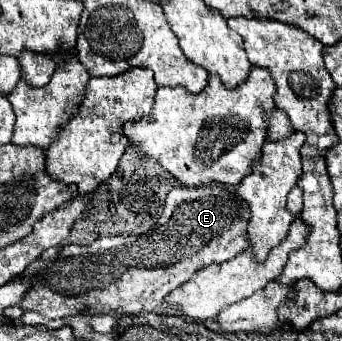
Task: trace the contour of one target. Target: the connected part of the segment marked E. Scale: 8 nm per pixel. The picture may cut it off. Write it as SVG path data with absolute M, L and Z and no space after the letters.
M218 182L190 190L172 188L168 192L162 216L158 218L154 230L148 234L98 238L90 246L62 246L54 260L36 260L34 268L38 268L38 282L28 288L22 300L22 308L44 314L46 318L66 318L78 314L132 314L156 308L156 304L166 294L188 282L200 268L226 262L242 250L250 248L250 208L242 198L238 198L238 194L232 192L236 192L236 186Z

